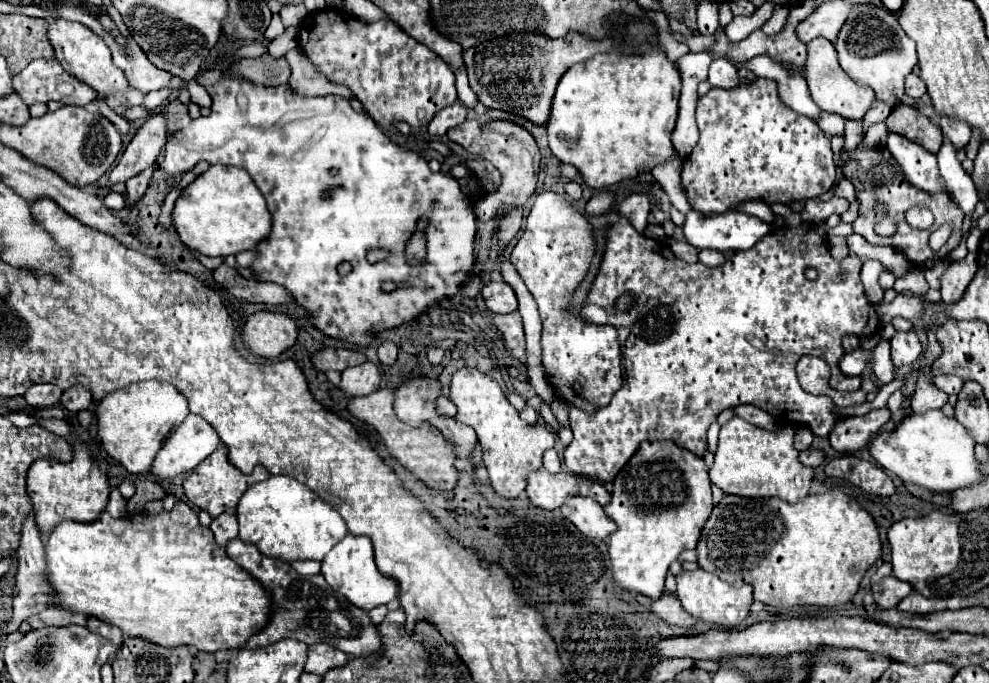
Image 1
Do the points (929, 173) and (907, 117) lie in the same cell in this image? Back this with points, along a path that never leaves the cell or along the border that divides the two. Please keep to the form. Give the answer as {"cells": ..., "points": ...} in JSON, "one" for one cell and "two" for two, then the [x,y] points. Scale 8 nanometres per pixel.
{"cells":"two","points":[[890,132],[907,137],[907,139],[921,145],[927,151],[936,154]]}

